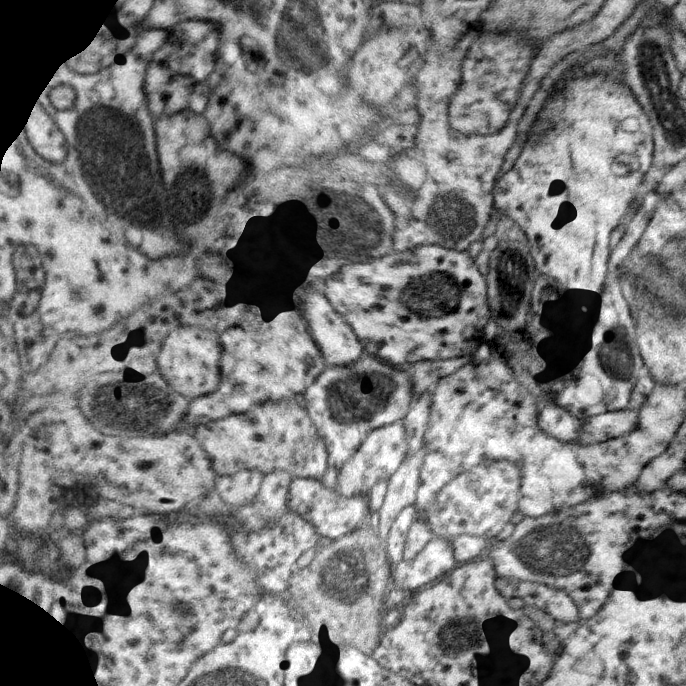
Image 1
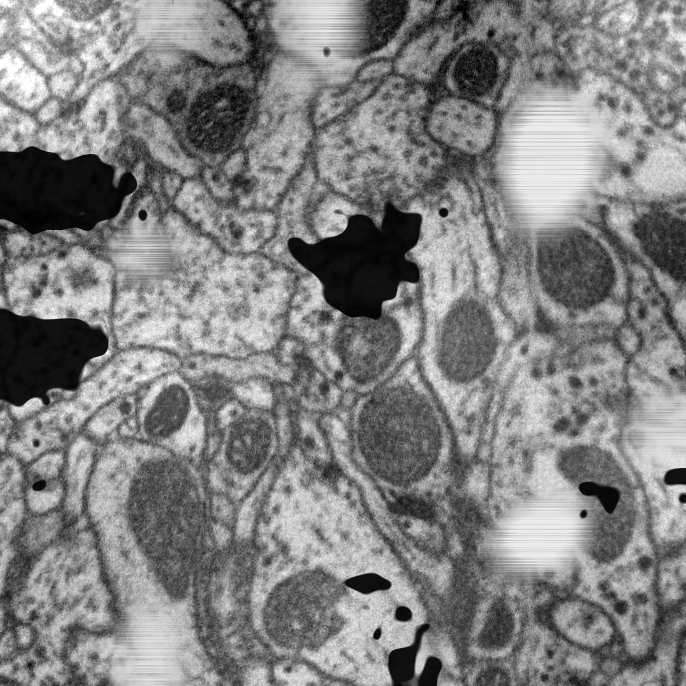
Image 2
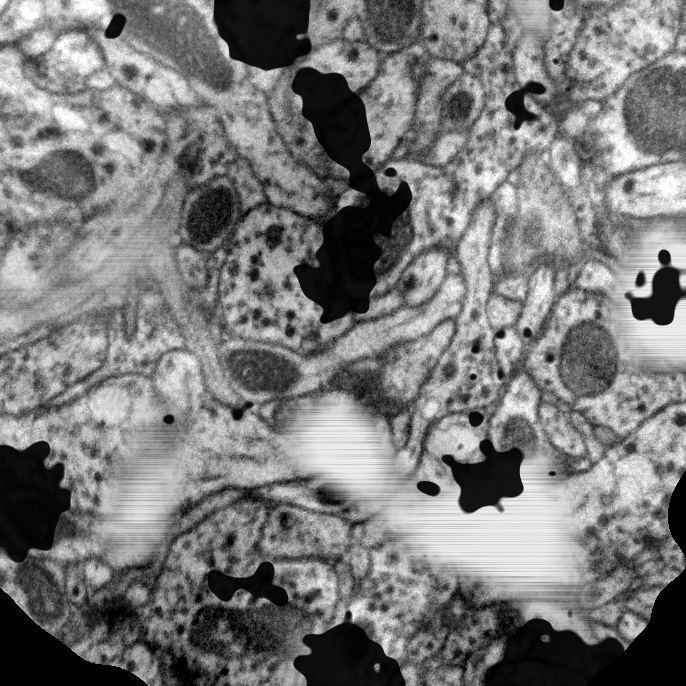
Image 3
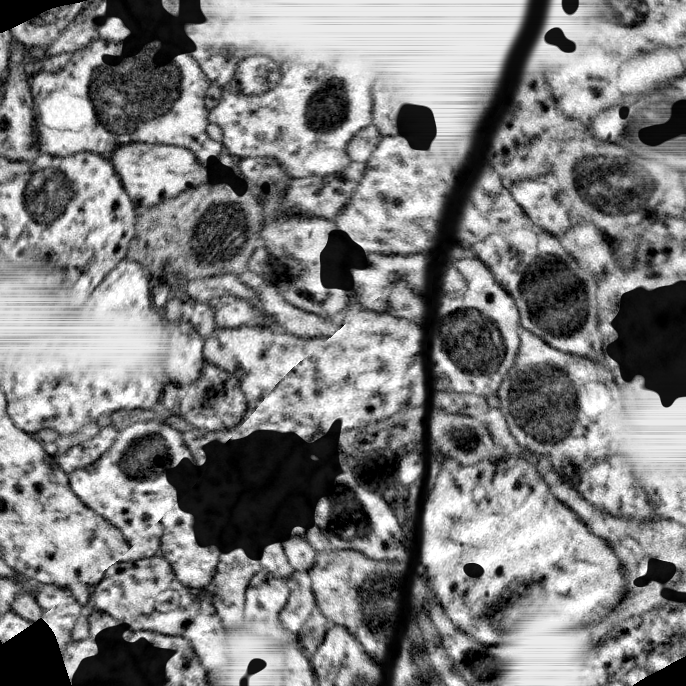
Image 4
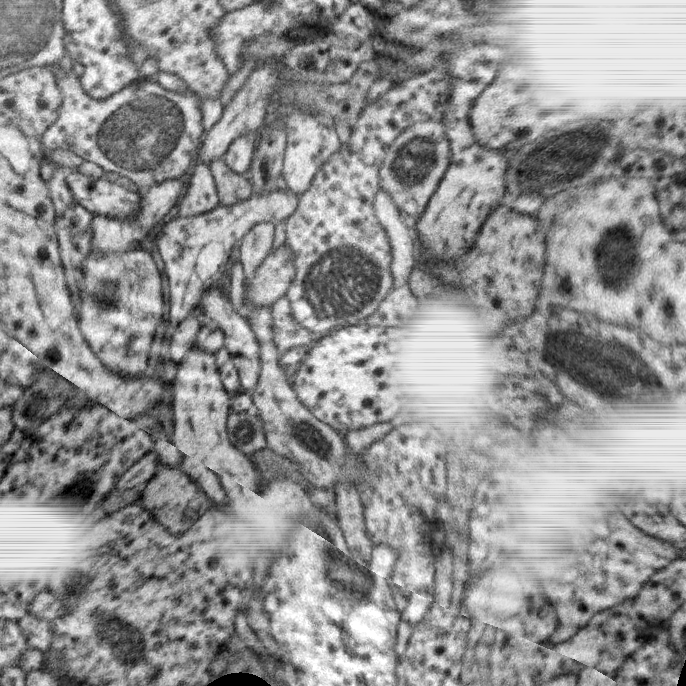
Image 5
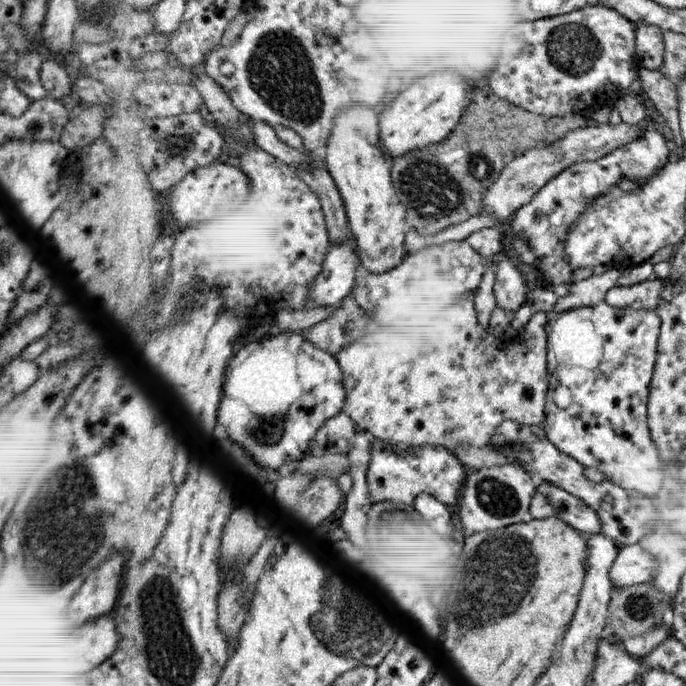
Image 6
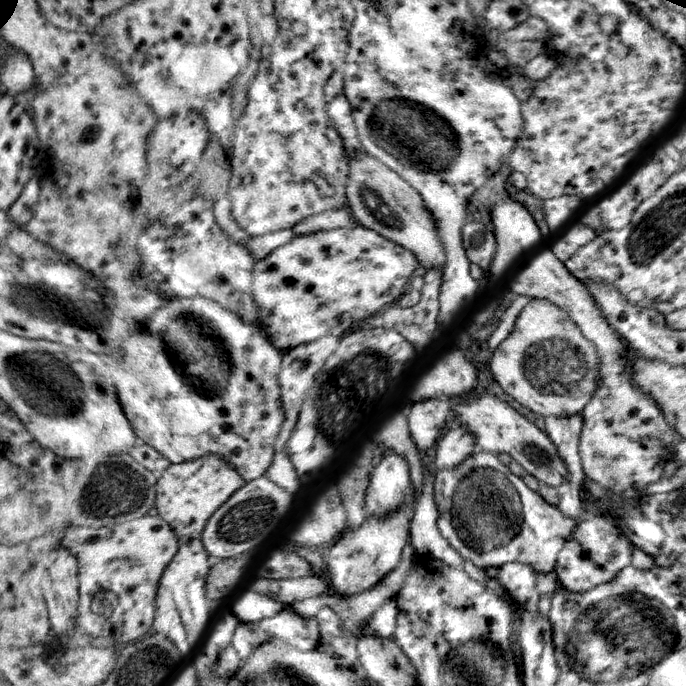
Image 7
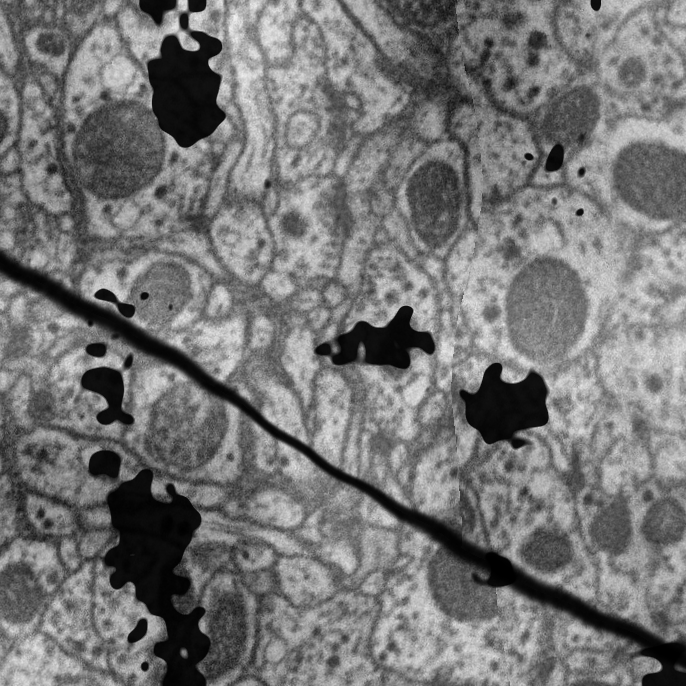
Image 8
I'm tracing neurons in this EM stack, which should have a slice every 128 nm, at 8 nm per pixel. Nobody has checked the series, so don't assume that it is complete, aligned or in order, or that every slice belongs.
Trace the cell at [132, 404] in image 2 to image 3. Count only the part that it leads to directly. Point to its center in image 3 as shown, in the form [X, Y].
[447, 389]

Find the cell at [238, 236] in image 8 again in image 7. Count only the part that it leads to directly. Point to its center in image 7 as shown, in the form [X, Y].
[389, 485]

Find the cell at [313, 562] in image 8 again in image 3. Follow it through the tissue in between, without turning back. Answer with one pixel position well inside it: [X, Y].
[290, 531]

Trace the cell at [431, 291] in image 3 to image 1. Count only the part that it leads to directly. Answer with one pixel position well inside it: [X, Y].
[382, 453]

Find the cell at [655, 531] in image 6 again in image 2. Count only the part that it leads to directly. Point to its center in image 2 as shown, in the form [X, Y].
[0, 515]

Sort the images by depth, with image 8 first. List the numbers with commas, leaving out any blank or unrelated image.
8, 7, 5, 3, 1, 4, 2, 6

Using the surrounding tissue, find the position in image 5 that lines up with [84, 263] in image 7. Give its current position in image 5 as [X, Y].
[566, 416]

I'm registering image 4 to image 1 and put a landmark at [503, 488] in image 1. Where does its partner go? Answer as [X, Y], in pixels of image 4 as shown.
[223, 424]

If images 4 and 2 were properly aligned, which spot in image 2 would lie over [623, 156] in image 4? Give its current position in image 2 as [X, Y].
[595, 247]

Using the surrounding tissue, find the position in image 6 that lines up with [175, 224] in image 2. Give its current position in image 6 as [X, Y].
[476, 284]

